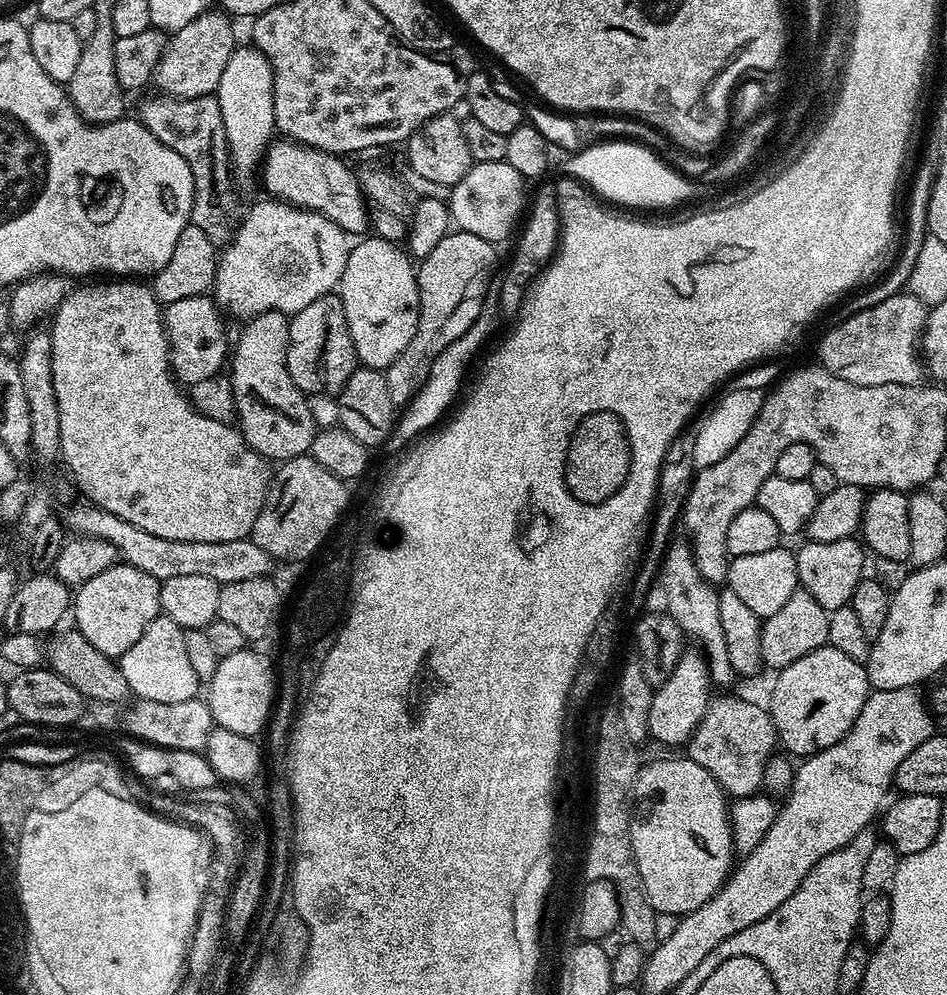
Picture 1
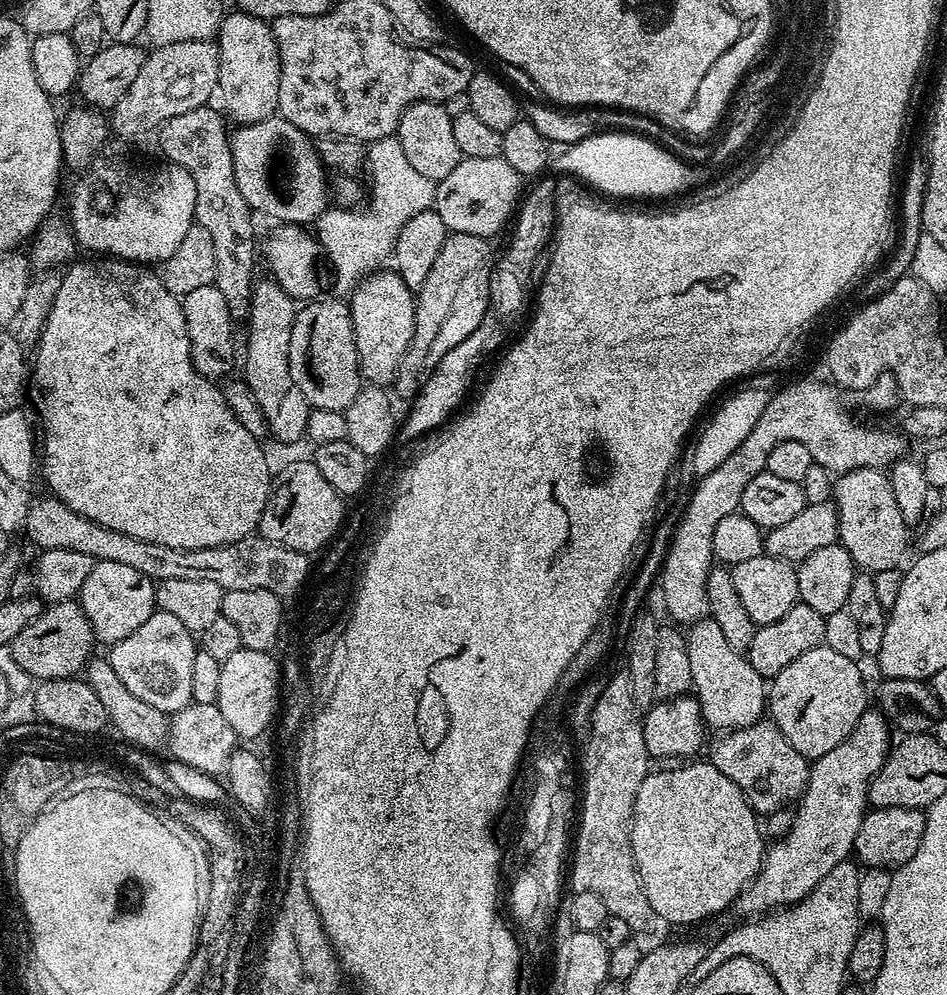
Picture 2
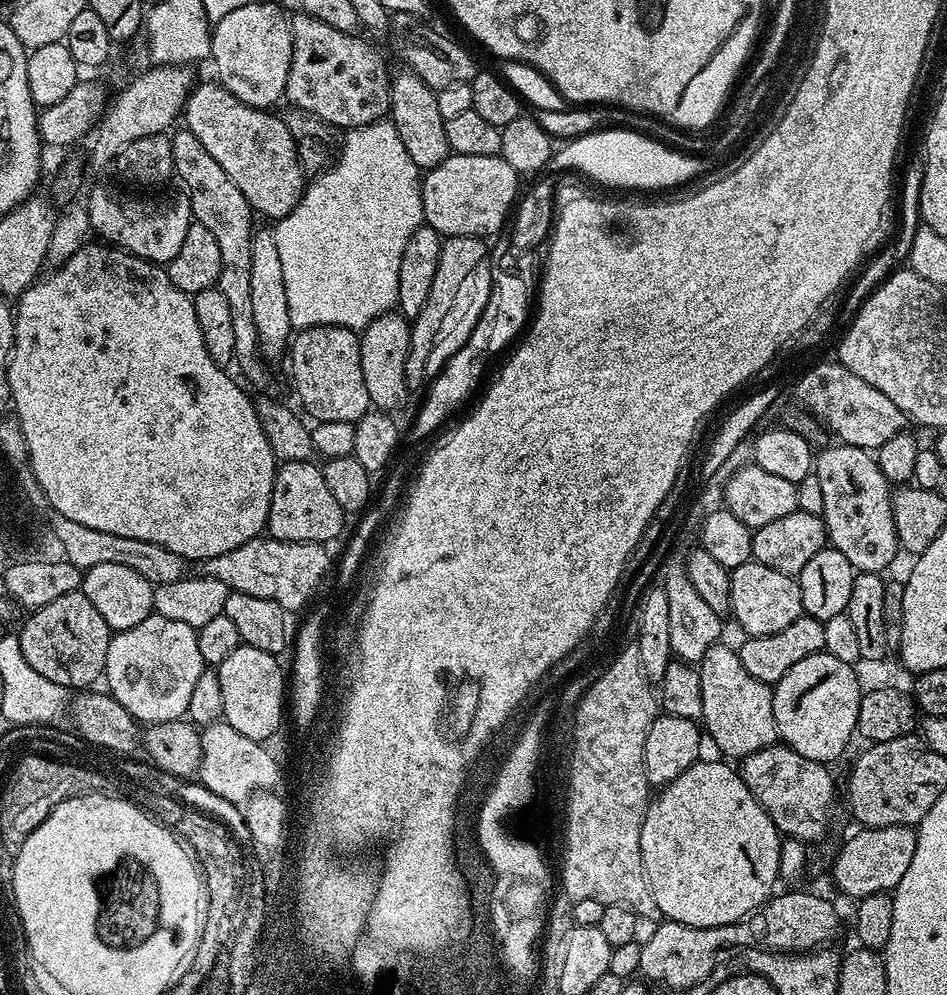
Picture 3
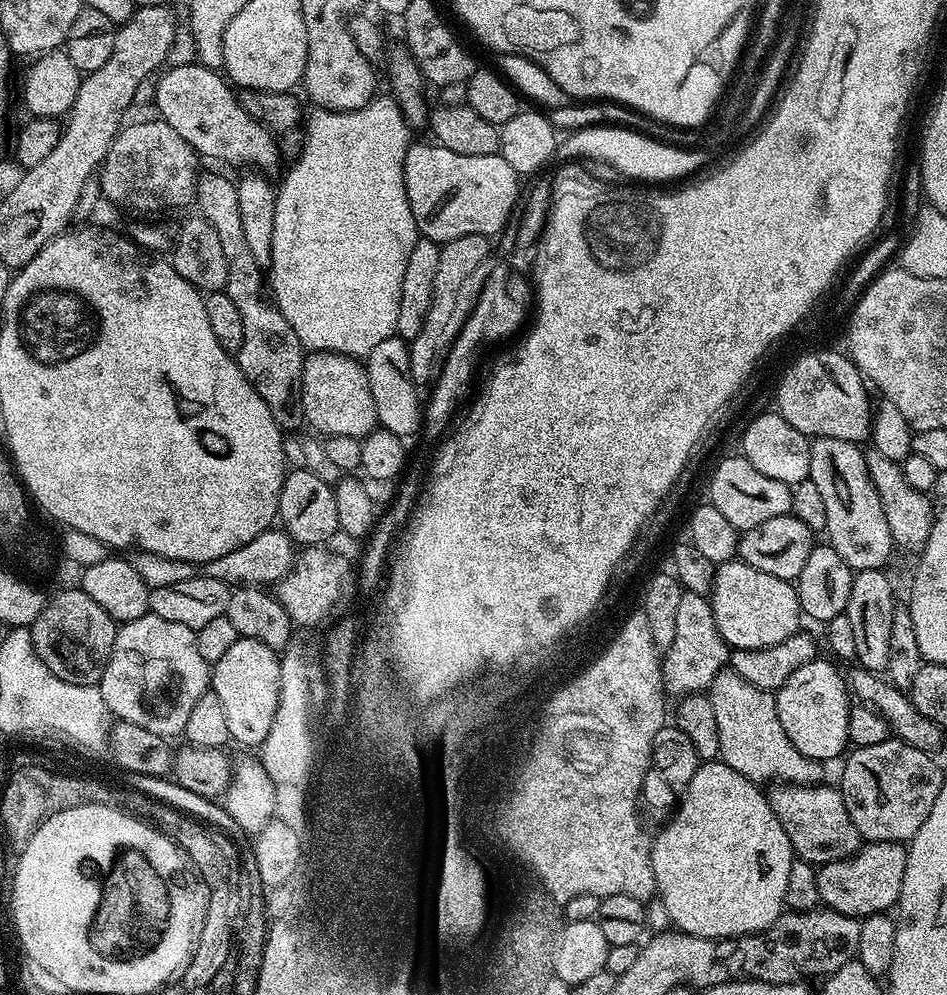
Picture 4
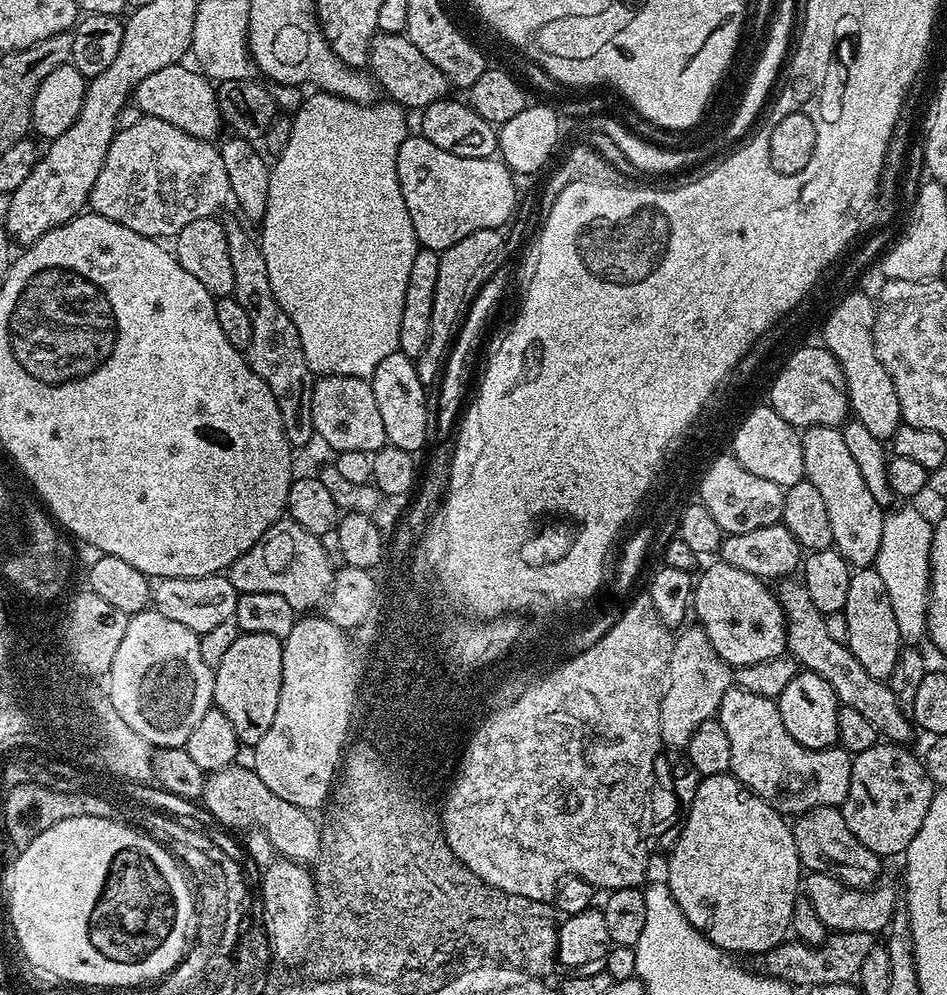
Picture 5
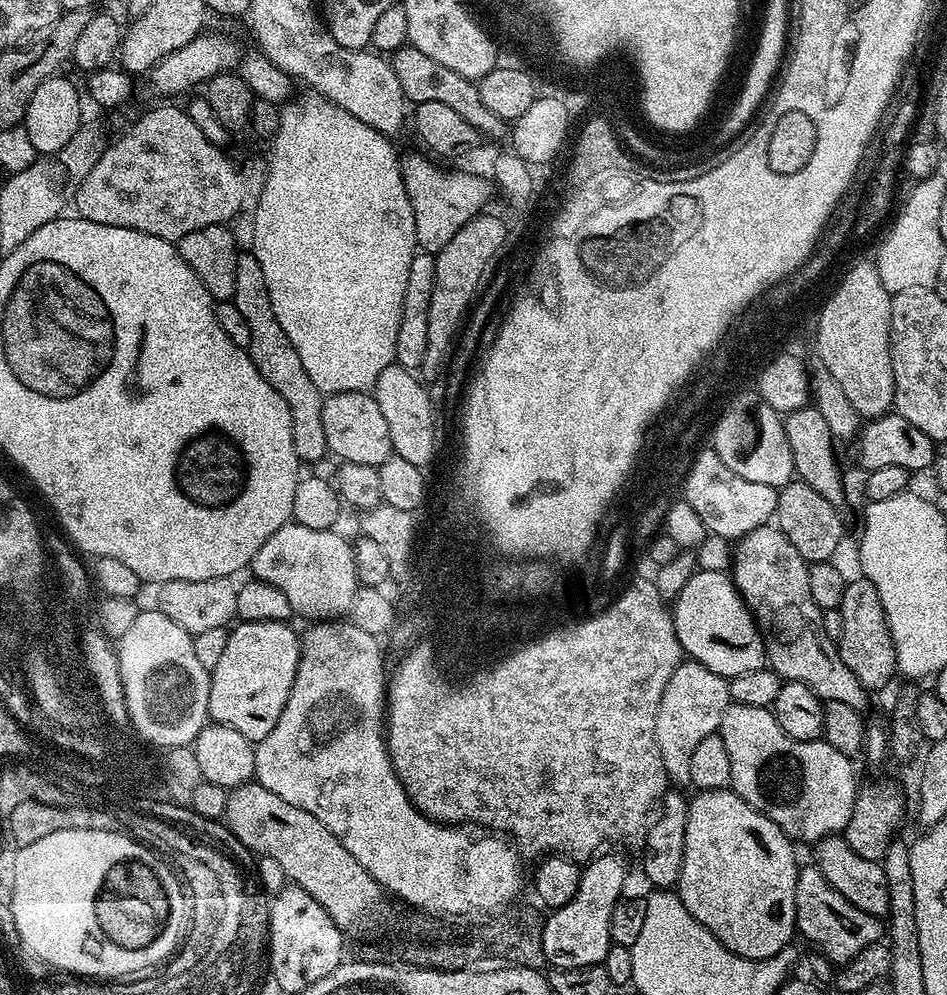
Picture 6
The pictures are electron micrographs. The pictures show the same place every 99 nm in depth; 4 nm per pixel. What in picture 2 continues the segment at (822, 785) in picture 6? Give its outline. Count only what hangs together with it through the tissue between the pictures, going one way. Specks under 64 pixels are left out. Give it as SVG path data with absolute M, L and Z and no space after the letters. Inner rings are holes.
M705 618L698 621L697 624L691 625L687 629L686 639L690 654L692 692L700 703L700 712L704 716L705 725L709 729L731 730L756 724L766 712L766 680L765 677L758 674L758 670L754 670L754 666L750 666L747 655L734 650L734 646L730 646L730 642L726 642L721 628L718 627L718 622L714 622L711 618Z

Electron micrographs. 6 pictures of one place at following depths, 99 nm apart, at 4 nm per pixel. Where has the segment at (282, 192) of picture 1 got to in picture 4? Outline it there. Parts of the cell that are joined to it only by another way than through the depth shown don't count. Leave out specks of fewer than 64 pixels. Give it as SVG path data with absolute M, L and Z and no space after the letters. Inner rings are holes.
M199 62L174 64L165 67L159 76L160 81L156 80L154 84L159 119L174 126L174 130L178 130L178 134L182 134L185 142L201 157L209 156L210 159L221 160L224 164L253 164L251 167L256 170L266 170L264 168L272 168L278 164L280 149L277 137L244 111L233 85L217 69L207 68Z

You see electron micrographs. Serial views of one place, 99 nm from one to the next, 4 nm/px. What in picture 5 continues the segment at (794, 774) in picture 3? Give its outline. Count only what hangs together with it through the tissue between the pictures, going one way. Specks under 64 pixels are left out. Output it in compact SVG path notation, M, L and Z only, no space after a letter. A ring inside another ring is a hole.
M839 807L811 808L795 817L791 829L798 858L808 872L829 872L846 886L861 890L871 888L881 879L882 857L866 850L866 846L862 846L862 842L850 834L850 826L846 826L846 818Z

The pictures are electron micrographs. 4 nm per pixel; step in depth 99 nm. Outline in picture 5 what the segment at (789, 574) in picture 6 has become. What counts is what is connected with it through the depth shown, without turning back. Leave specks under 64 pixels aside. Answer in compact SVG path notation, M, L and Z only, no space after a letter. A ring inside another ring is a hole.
M784 578L778 584L778 599L784 611L784 625L788 628L788 647L793 660L801 669L818 674L830 682L837 701L850 710L858 710L870 726L885 741L901 746L907 745L908 739L914 733L914 724L909 713L901 708L885 681L870 678L858 658L850 654L847 644L834 642L830 633L826 631L825 613L818 611L814 602L810 602L810 594L806 594L806 586L799 579Z

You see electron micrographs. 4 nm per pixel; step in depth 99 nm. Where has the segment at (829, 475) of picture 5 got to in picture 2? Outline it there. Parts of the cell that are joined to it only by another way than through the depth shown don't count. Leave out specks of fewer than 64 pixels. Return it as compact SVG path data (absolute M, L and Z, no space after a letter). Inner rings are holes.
M859 468L843 473L834 484L834 503L840 527L839 543L850 554L857 569L875 573L897 567L900 559L910 552L908 525L898 510L894 490L890 490L887 471Z

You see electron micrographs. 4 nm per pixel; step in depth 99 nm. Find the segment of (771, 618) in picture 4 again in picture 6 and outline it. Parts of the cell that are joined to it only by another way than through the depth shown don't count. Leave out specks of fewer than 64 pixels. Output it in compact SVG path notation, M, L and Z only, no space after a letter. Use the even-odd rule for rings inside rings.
M727 571L695 572L682 586L670 611L681 653L687 659L697 660L706 670L725 678L765 667L764 637Z

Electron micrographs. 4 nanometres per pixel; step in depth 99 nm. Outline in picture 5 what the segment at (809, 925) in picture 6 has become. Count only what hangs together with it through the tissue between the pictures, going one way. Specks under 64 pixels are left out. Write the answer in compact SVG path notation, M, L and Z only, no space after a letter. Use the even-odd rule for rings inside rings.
M808 872L802 880L802 892L818 914L829 933L833 932L871 932L883 933L892 920L898 907L898 888L892 884L877 882L863 890L846 886L829 872Z

